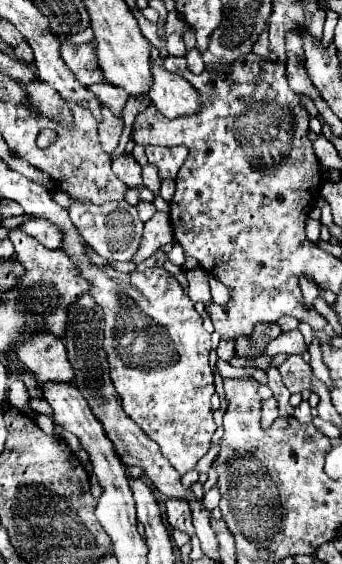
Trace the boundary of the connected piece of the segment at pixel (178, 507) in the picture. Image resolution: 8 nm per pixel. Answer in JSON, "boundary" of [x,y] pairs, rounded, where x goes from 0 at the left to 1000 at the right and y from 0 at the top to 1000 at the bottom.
{"boundary":[[[500,883],[482,890],[482,908],[488,908],[488,922],[506,936],[523,936],[553,950],[570,943],[564,929],[558,929],[553,890],[541,890],[535,883]]]}

